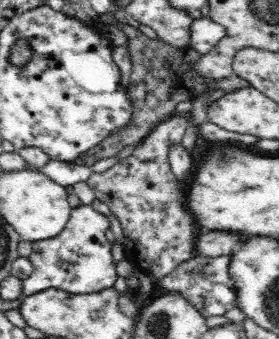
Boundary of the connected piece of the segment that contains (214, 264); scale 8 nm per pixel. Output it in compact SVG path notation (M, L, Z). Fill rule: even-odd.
M222 254L218 257L194 256L180 263L168 275L162 276L156 283L157 294L162 291L180 292L188 298L200 314L223 315L235 306L235 287L229 274L231 254Z

